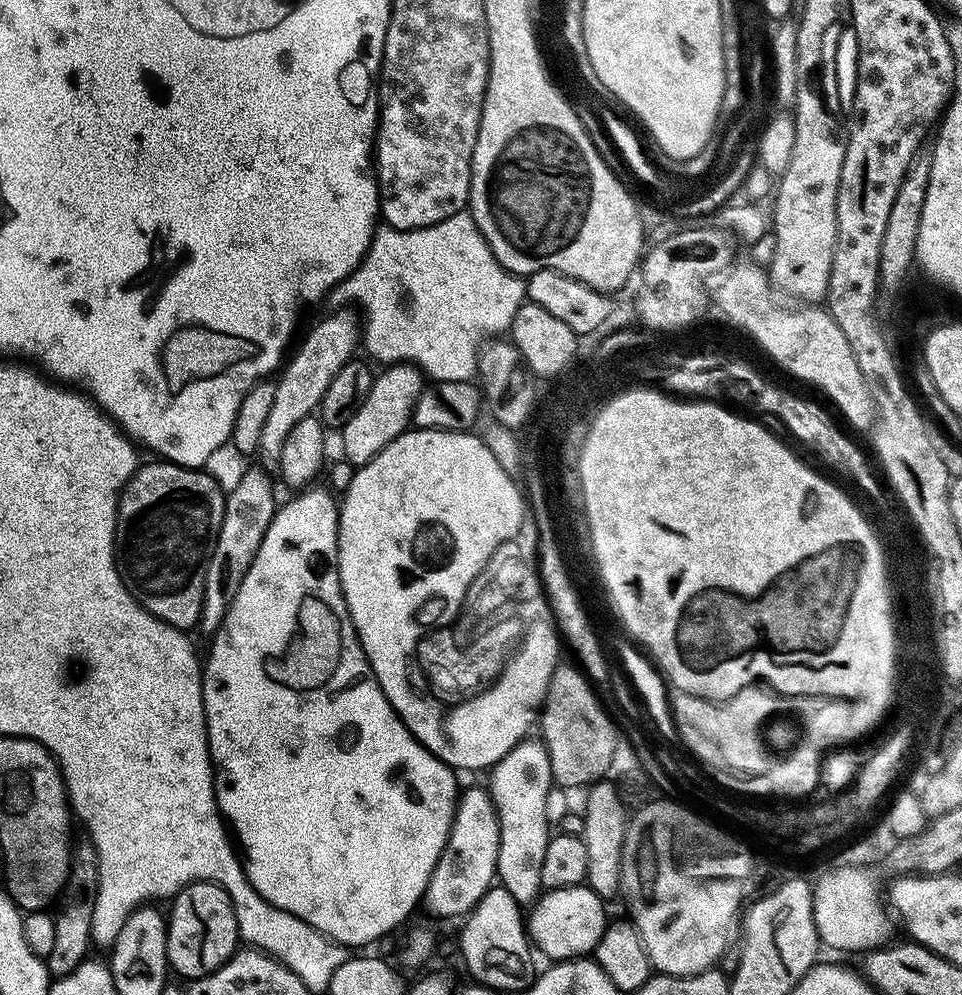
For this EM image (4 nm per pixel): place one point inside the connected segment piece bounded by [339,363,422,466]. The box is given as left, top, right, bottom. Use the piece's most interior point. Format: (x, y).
(386, 413)

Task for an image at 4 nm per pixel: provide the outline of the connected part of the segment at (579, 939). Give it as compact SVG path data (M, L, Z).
M587 886L553 888L545 891L536 901L526 920L531 943L549 956L549 961L584 958L595 949L606 927L604 920L605 901Z

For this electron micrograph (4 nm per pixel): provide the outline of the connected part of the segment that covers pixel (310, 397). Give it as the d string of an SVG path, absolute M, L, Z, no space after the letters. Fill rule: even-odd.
M351 307L339 308L327 313L328 316L322 319L306 336L301 344L296 356L291 360L290 364L279 373L280 378L275 381L274 403L270 406L269 417L262 428L262 438L260 439L259 456L262 456L261 463L270 468L279 463L281 458L282 446L294 426L306 416L311 416L319 407L325 392L330 386L334 376L343 368L353 356L357 353L360 344L361 323L359 313Z

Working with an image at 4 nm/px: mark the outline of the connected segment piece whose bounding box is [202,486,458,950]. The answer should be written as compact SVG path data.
M309 486L296 496L293 500L283 501L282 507L277 511L275 518L270 522L270 530L266 530L266 538L262 538L262 546L258 550L258 554L254 558L254 562L250 566L250 570L246 574L246 578L242 578L242 586L238 586L238 594L234 594L234 602L230 602L230 610L226 614L226 618L220 623L220 629L211 637L212 649L208 652L208 661L205 659L202 664L202 683L204 686L204 721L208 727L208 752L212 755L212 762L218 775L215 777L216 785L216 806L220 809L221 816L224 817L227 827L230 829L231 835L234 837L235 843L239 845L243 852L242 863L244 865L244 873L247 874L249 882L254 886L254 890L258 890L258 894L262 894L262 898L266 902L270 902L274 906L278 906L282 910L286 910L290 914L294 914L298 918L302 918L302 922L306 922L310 926L314 926L314 930L318 930L327 936L329 940L343 944L352 950L360 950L363 944L372 944L375 940L383 938L387 932L392 932L408 915L424 899L424 891L430 882L430 874L434 870L434 866L438 862L438 858L442 854L442 850L448 841L448 835L452 829L452 819L456 813L456 801L458 799L458 787L456 788L457 773L449 768L447 764L443 764L441 760L437 760L435 754L432 753L431 747L419 744L415 740L413 729L404 723L399 712L390 706L390 702L382 694L382 686L378 686L378 678L374 674L374 670L370 666L370 662L366 658L366 654L360 645L360 639L356 633L354 622L350 618L350 610L346 606L346 598L342 594L342 586L340 585L340 575L338 574L338 558L336 557L336 543L338 542L338 526L340 525L340 514L338 511L338 500L335 495L327 487Z

